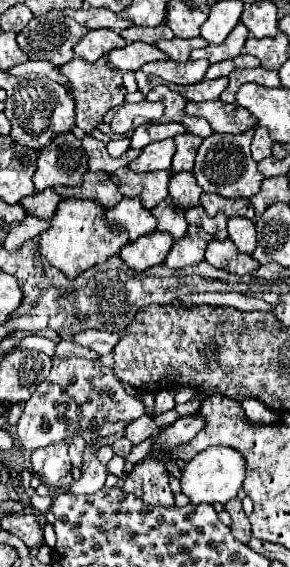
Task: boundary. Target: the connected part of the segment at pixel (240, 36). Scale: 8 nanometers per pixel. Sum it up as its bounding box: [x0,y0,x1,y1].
[205,24,249,64]

